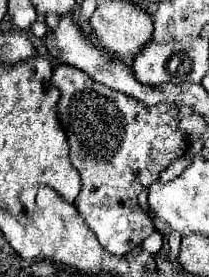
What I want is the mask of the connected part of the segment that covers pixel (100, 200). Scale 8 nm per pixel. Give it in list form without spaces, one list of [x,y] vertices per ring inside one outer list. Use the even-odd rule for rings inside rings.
[[[58,65],[52,73],[52,83],[60,89],[58,119],[70,143],[72,165],[78,169],[82,179],[82,189],[74,205],[84,217],[86,225],[96,233],[100,245],[112,255],[122,257],[132,249],[140,247],[142,241],[156,231],[148,213],[138,205],[138,195],[154,181],[158,181],[160,173],[172,161],[182,157],[188,149],[188,141],[178,129],[178,107],[176,103],[158,103],[148,107],[138,99],[132,99],[124,93],[118,93],[106,85],[96,83],[84,71],[78,71],[70,65]]]

